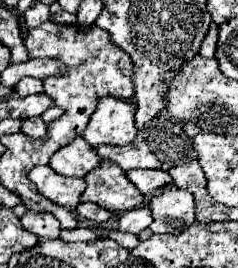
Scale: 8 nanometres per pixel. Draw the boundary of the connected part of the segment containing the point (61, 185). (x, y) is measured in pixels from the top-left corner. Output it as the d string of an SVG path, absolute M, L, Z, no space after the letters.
M35 166L29 172L29 180L37 186L39 194L55 202L57 206L73 210L79 204L79 196L85 190L83 178L67 178L51 170L49 166Z

